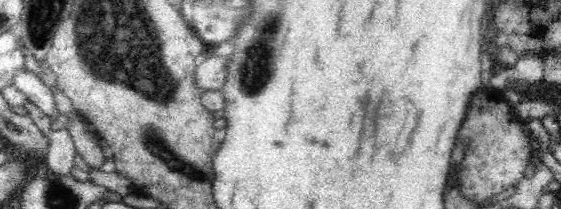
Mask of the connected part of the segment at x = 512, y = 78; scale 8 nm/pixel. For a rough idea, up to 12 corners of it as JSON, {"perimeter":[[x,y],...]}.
{"perimeter":[[519,58],[484,86],[502,90],[507,82],[529,86],[544,79],[544,64]]}

